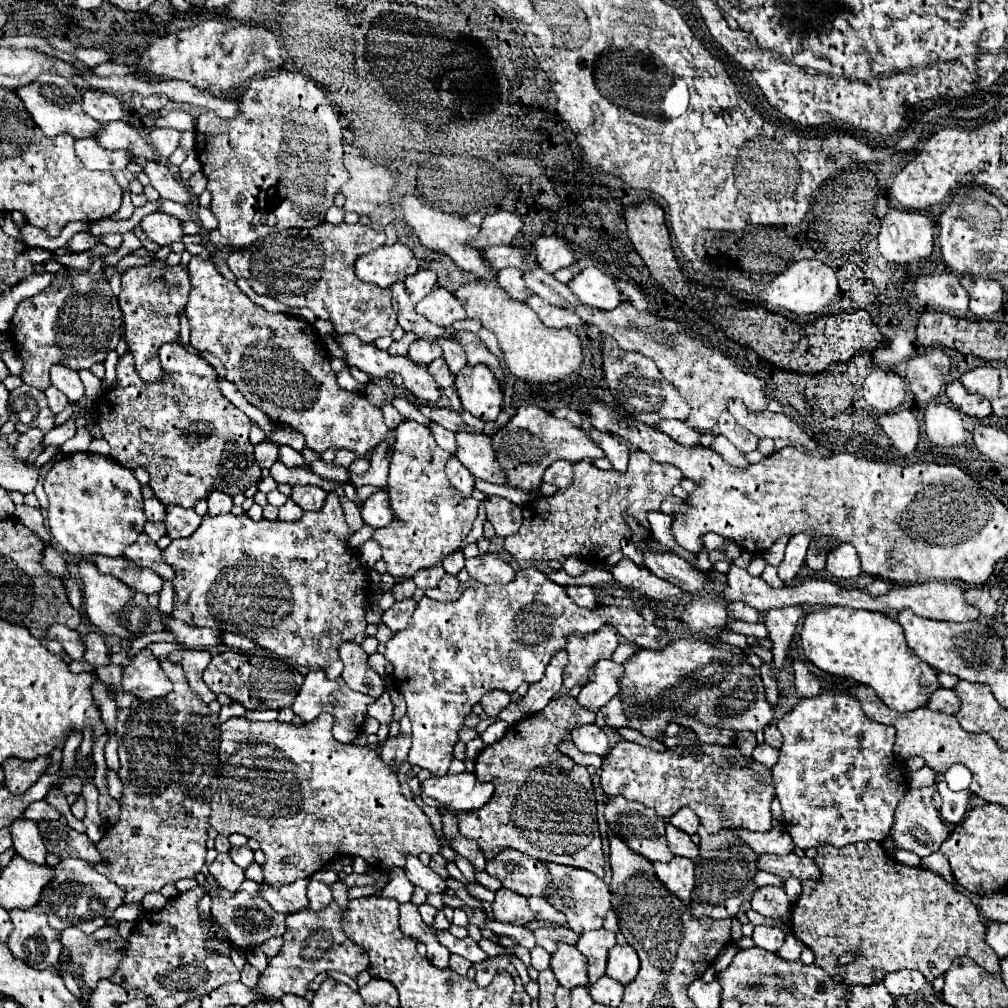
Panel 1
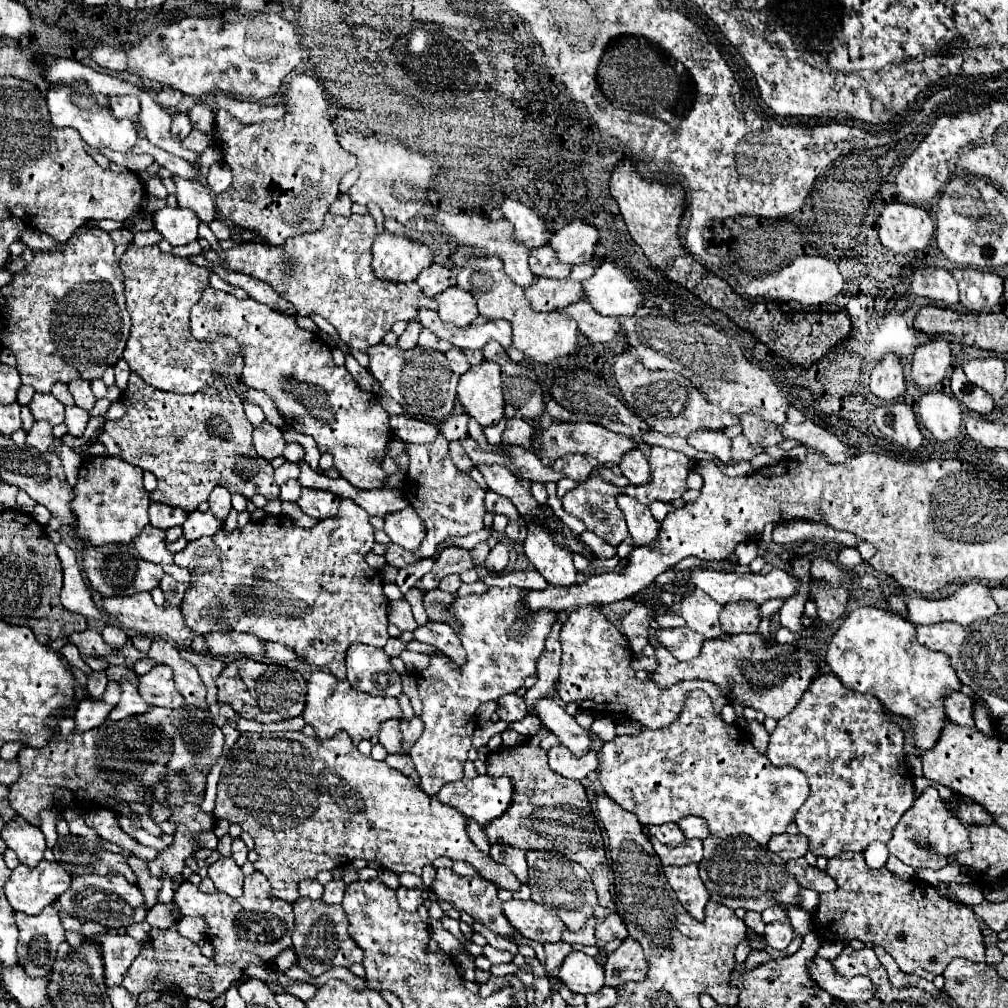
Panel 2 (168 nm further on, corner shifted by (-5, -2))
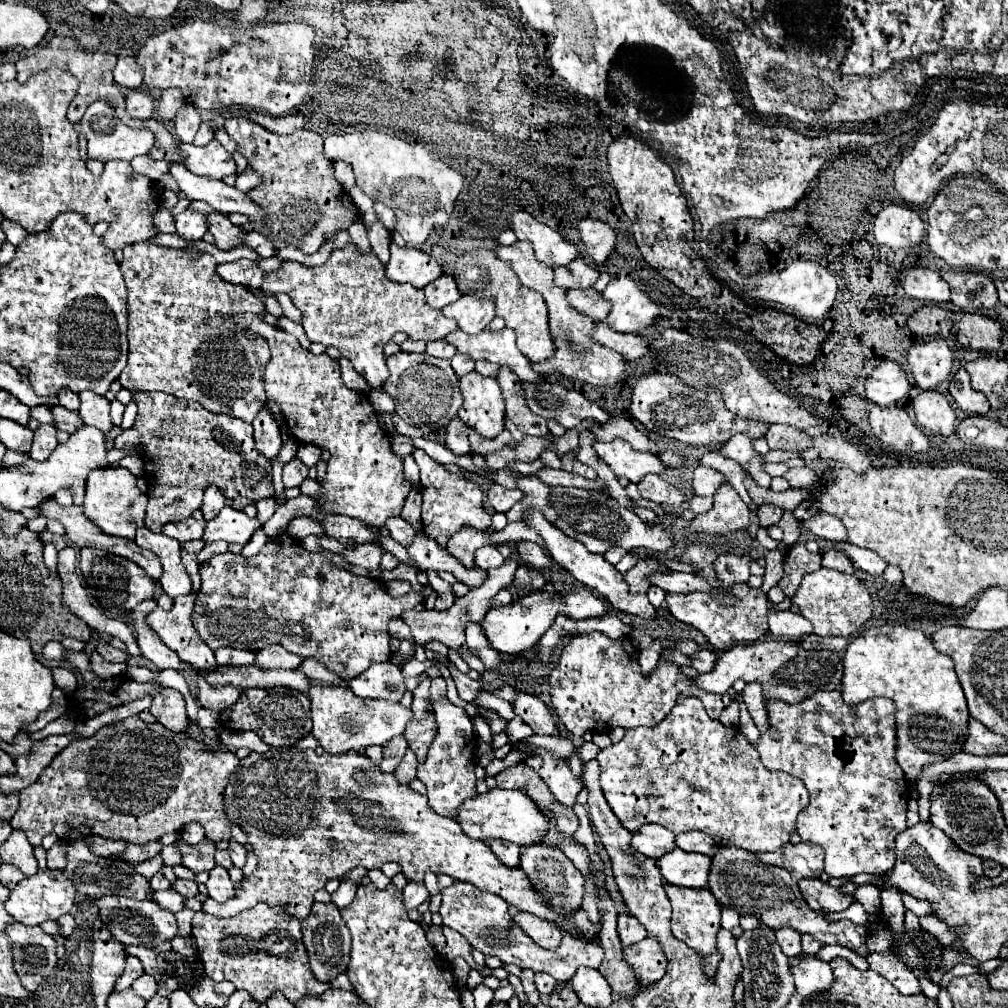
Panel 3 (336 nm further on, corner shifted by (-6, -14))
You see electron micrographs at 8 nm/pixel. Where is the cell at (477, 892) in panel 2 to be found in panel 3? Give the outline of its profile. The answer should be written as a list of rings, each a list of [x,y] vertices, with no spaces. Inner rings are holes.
[[[455,881],[451,887],[445,887],[441,891],[441,895],[443,895],[443,903],[441,903],[439,913],[443,917],[443,925],[459,931],[469,941],[469,945],[475,947],[477,951],[481,951],[485,957],[493,955],[493,957],[499,957],[503,963],[513,963],[521,969],[527,967],[533,971],[549,973],[559,983],[571,981],[571,977],[575,975],[575,971],[579,967],[599,969],[599,963],[603,961],[603,949],[597,939],[587,941],[587,939],[565,933],[561,939],[561,945],[557,949],[539,947],[513,921],[513,917],[509,915],[509,905],[499,895],[485,893],[471,883]]]

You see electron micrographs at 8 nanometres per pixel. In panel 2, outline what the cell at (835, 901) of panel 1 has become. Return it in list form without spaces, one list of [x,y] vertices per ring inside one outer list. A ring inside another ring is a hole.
[[[864,851],[858,853],[842,853],[840,857],[828,859],[826,873],[838,883],[834,893],[820,893],[820,903],[814,911],[814,933],[822,935],[824,943],[836,941],[850,941],[860,939],[866,945],[880,945],[884,947],[898,967],[908,975],[918,975],[922,979],[932,981],[934,977],[942,975],[948,963],[956,957],[964,957],[976,963],[986,963],[986,943],[982,935],[982,927],[978,917],[974,915],[972,907],[942,897],[934,885],[922,883],[920,879],[904,881],[890,873],[886,867],[870,869],[864,859]]]

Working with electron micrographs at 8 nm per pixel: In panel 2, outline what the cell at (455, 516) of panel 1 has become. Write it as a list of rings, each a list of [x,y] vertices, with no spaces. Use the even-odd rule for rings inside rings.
[[[438,435],[432,443],[408,443],[406,453],[410,457],[410,467],[404,481],[404,495],[408,503],[416,509],[420,519],[426,523],[426,537],[416,551],[406,551],[396,543],[390,543],[386,549],[388,565],[404,569],[424,557],[432,557],[436,547],[450,537],[464,537],[472,531],[484,529],[484,489],[466,473],[460,473],[448,457],[448,441]]]

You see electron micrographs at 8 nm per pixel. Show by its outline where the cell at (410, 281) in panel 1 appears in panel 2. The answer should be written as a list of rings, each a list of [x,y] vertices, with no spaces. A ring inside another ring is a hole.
[[[432,263],[428,269],[424,269],[418,279],[416,279],[420,291],[426,295],[426,297],[433,298],[436,293],[444,291],[450,287],[450,271],[444,267],[444,265],[438,265],[438,263]]]

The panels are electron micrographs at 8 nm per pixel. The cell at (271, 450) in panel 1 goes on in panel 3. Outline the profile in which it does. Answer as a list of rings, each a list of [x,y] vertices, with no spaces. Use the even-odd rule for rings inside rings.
[[[261,407],[259,415],[253,421],[253,427],[255,427],[255,447],[267,459],[273,459],[281,449],[281,435],[279,435],[279,425],[275,423],[267,407]]]

